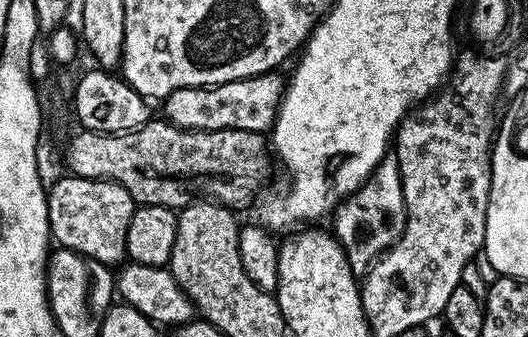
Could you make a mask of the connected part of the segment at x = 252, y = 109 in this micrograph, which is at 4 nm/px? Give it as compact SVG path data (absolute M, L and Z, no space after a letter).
M279 72L259 73L257 77L238 79L221 85L198 87L182 87L176 89L169 97L163 98L163 116L179 129L241 129L267 134L276 121L276 113L280 109L280 101L284 98L286 88L285 78L279 77Z

